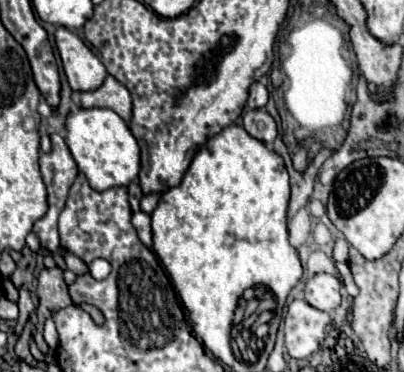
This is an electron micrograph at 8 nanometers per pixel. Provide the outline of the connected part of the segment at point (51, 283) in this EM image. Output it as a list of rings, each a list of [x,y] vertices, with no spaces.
[[[60,267],[42,269],[42,273],[38,275],[38,299],[40,299],[40,305],[36,309],[38,320],[35,324],[33,338],[44,355],[50,351],[43,337],[44,321],[48,317],[52,317],[58,309],[74,305],[72,297],[68,295],[68,285],[64,283],[62,275],[64,275],[64,271]]]

